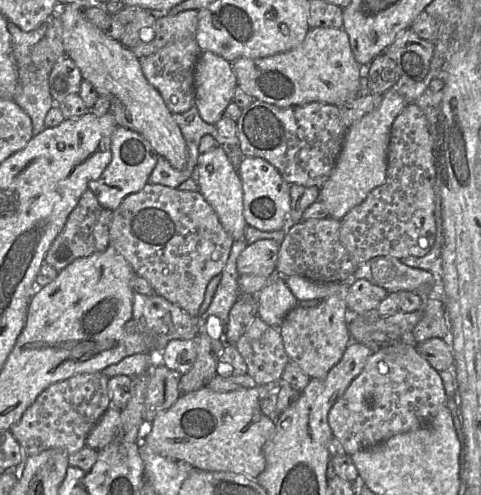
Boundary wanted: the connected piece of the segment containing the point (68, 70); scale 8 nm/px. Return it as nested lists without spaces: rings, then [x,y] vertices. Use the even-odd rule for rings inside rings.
[[[65,56],[52,68],[49,77],[49,91],[54,103],[63,101],[70,94],[78,94],[82,82],[79,68]]]

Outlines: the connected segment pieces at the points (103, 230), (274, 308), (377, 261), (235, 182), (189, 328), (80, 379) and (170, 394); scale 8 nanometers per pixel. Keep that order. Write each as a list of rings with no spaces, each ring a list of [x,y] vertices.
[[[87,189],[69,214],[63,229],[53,240],[45,254],[44,263],[51,265],[59,272],[77,258],[104,251],[109,246],[112,212],[102,207],[92,191]]]
[[[275,272],[268,277],[271,277],[271,283],[257,294],[257,316],[269,326],[280,328],[287,314],[298,305],[299,301],[289,289],[283,276]]]
[[[382,255],[357,267],[353,280],[365,279],[390,292],[410,290],[421,295],[422,300],[442,300],[442,270],[438,265],[427,271],[405,265],[399,259]]]
[[[216,145],[200,154],[192,178],[198,184],[198,191],[215,210],[224,229],[234,240],[245,238],[247,223],[243,213],[242,181],[224,149]]]
[[[134,292],[132,319],[136,322],[136,332],[153,341],[153,349],[149,352],[150,356],[151,353],[162,352],[171,340],[195,340],[198,334],[198,316],[191,316],[157,294],[147,296]]]
[[[102,372],[74,375],[66,380],[47,387],[24,412],[20,421],[10,429],[25,456],[36,455],[44,450],[59,448],[69,455],[81,450],[86,445],[86,439],[103,414],[111,406],[108,392],[108,380]]]
[[[164,365],[150,368],[150,381],[145,398],[144,420],[153,421],[180,397],[180,375]]]

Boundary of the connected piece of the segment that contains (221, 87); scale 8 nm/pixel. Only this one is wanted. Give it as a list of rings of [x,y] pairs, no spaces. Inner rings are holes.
[[[202,51],[195,66],[194,87],[195,107],[205,122],[216,124],[225,113],[228,104],[233,101],[237,86],[237,77],[232,63],[211,51]]]

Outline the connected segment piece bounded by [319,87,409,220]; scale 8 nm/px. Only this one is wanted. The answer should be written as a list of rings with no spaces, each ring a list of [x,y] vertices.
[[[392,87],[382,94],[377,109],[347,129],[336,165],[329,179],[320,188],[319,200],[324,203],[331,218],[341,220],[351,209],[361,204],[372,190],[384,183],[391,127],[408,104],[398,89]]]

